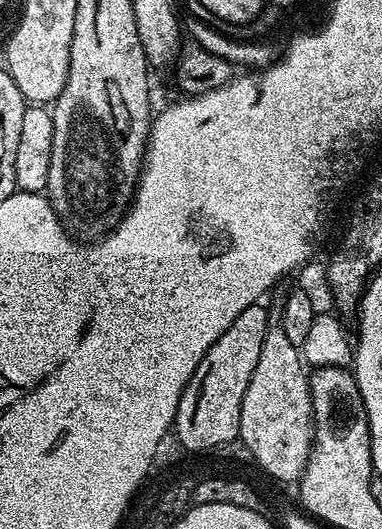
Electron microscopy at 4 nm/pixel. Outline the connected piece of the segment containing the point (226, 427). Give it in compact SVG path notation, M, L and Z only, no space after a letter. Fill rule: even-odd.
M260 303L247 306L223 334L203 354L199 366L191 374L183 394L179 398L175 421L177 444L188 444L189 448L204 448L229 439L236 433L236 424L241 420L243 394L247 394L247 382L258 365L259 352L264 335L271 323L269 312ZM177 428L177 432L176 432Z

